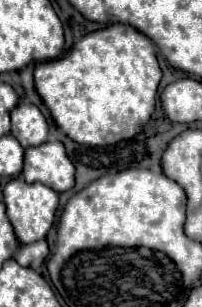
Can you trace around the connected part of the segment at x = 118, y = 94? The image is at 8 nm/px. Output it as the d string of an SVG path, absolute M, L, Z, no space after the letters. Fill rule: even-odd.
M115 23L79 39L67 57L37 63L33 79L45 107L69 139L105 147L133 139L147 125L155 111L161 69L153 41L131 25Z

